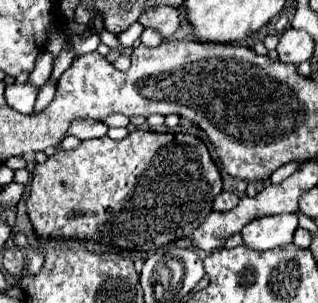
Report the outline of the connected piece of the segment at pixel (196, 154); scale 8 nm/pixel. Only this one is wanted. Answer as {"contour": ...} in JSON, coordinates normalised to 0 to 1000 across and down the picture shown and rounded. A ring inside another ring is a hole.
{"contour":[[[425,426],[381,465],[355,465],[336,446],[311,452],[311,459],[255,465],[255,479],[242,492],[186,498],[173,512],[160,512],[135,545],[116,545],[110,564],[104,564],[97,604],[91,604],[85,703],[91,703],[91,723],[97,723],[123,782],[198,782],[198,789],[242,782],[242,789],[311,795],[324,809],[355,809],[355,815],[374,815],[374,822],[431,822],[431,828],[456,828],[456,835],[487,835],[500,815],[588,782],[651,716],[651,703],[670,696],[670,657],[695,637],[695,624],[701,624],[701,604],[695,604],[689,558],[664,531],[664,512],[657,512],[657,498],[651,498],[651,485],[632,459],[619,459],[607,446],[575,446],[575,439],[550,446],[550,439],[487,439],[487,432]]]}

